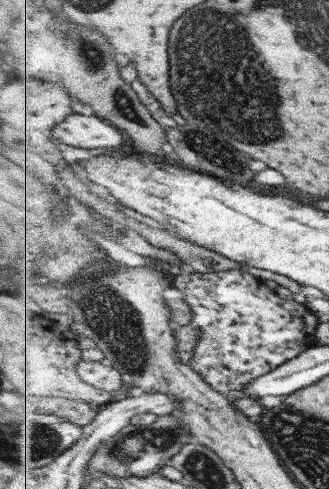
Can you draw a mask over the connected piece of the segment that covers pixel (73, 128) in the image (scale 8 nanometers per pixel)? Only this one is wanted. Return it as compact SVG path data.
M73 113L55 126L55 140L75 148L116 149L125 142L125 134L111 122L97 116Z

